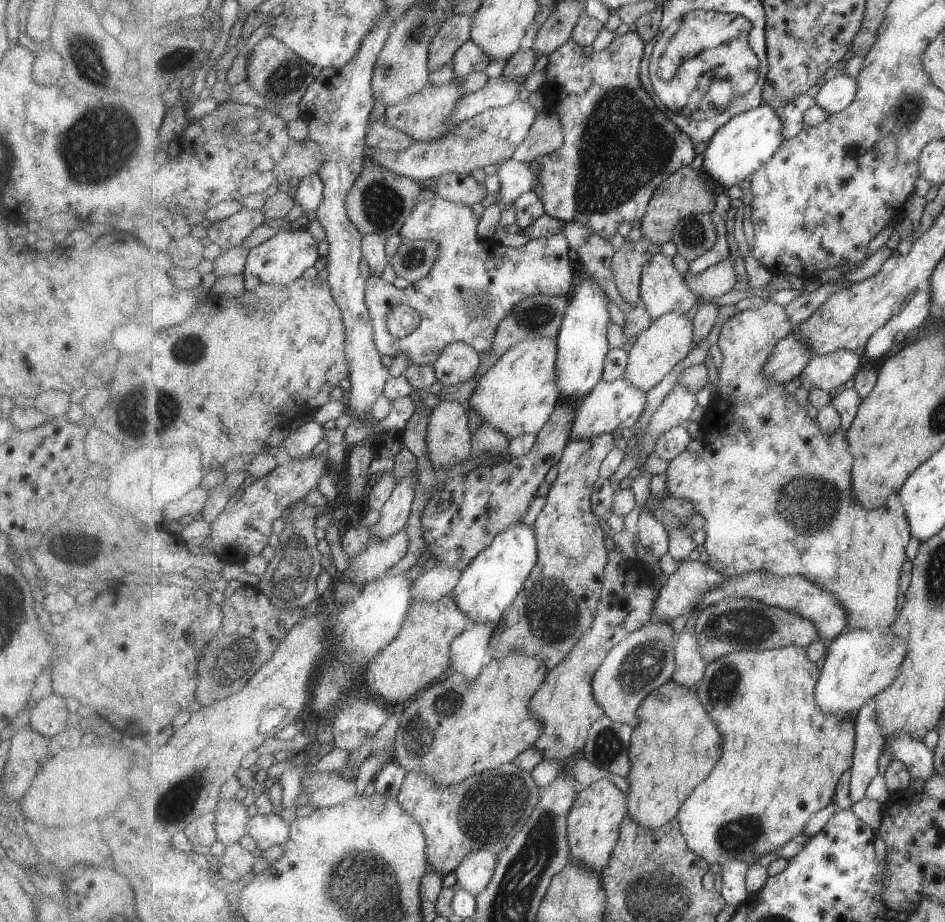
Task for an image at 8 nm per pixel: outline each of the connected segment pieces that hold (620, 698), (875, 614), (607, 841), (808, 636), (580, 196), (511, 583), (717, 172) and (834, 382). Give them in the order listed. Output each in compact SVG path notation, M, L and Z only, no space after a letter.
M651 620L612 648L592 682L595 700L601 704L610 719L633 728L639 726L640 718L637 716L637 711L641 703L653 691L671 681L676 671L677 640L673 636L675 634L669 624Z
M770 301L757 308L751 307L746 311L739 311L722 324L717 344L723 353L724 363L718 371L718 385L715 398L706 407L704 421L699 424L699 428L703 432L704 451L702 454L685 451L669 462L666 471L667 492L677 498L690 500L694 504L696 512L705 518L706 539L703 543L704 550L708 553L709 564L723 576L727 578L736 577L755 571L765 571L780 577L801 575L813 581L822 589L832 592L840 600L840 603L848 612L847 629L867 629L868 631L872 631L873 629L880 628L889 630L899 615L897 613L899 586L901 586L899 580L901 580L901 569L908 562L905 550L907 550L907 546L911 542L912 528L899 493L891 496L888 502L885 503L885 506L877 510L865 508L855 498L852 485L852 470L856 460L848 449L848 439L846 438L845 430L840 429L834 435L825 434L821 430L820 424L807 414L806 408L801 408L797 404L793 394L789 394L783 388L783 385L771 382L762 375L764 373L764 366L768 363L773 349L783 339L793 334L795 329L795 322L793 322L790 314L787 312L786 306Z
M608 779L582 787L568 816L568 839L572 860L599 873L608 866L620 842L621 825L628 816L626 793Z
M726 598L706 608L696 620L695 630L700 642L701 654L708 663L727 655L754 649L775 636L775 649L797 645L807 648L818 641L820 634L816 624L797 613L770 607L751 599Z
M631 31L624 35L619 35L608 49L601 52L593 50L591 55L585 56L581 46L571 39L566 45L561 46L553 54L550 54L548 65L545 66L545 80L543 80L541 92L545 98L546 107L555 113L561 121L564 130L564 143L559 150L545 156L540 156L530 164L532 171L538 176L534 191L539 195L541 202L543 202L547 215L566 223L578 222L587 225L594 233L608 241L613 239L617 232L619 232L619 224L623 224L623 221L630 223L633 220L642 220L645 214L647 214L656 188L676 170L691 164L695 160L695 156L697 156L693 139L655 106L655 100L651 98L650 93L641 82L639 66L641 66L643 54L645 54L645 43L639 34Z
M521 522L509 527L462 572L460 582L452 594L459 608L469 618L476 623L487 623L488 620L491 623L501 622L504 612L524 590L525 581L536 567L537 539L534 526L527 526Z
M763 104L737 115L716 132L703 152L701 170L720 190L731 188L769 162L785 139L784 120L780 117L780 113L771 106Z
M841 349L827 356L813 356L801 373L802 387L808 392L813 389L836 393L854 378L861 368L861 355Z

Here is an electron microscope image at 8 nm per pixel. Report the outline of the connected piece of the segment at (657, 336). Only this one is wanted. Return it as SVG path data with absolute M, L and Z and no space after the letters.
M674 312L663 315L659 320L652 321L648 330L635 338L628 352L629 362L623 378L645 392L653 390L671 372L671 368L675 368L683 358L689 356L689 352L695 347L694 340L694 324L691 319Z

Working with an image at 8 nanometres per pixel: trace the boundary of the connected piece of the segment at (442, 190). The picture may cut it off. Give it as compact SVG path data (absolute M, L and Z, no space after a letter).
M451 173L441 175L435 181L435 194L445 200L473 206L477 202L483 202L483 198L489 194L487 188L479 184L472 175Z

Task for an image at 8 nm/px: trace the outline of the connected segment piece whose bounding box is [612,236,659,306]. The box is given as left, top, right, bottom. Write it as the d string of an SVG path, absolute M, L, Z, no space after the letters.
M644 236L638 241L625 240L616 249L612 267L621 294L634 306L642 304L641 279L644 266L659 253L659 246Z

